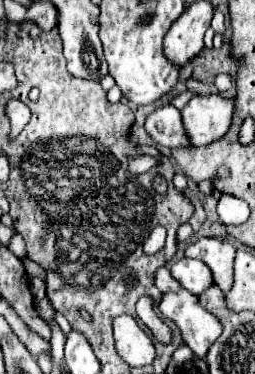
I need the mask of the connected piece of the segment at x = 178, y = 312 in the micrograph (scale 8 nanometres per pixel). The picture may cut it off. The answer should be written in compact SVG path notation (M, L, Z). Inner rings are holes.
M189 290L163 294L159 310L179 326L185 344L197 358L207 356L207 350L223 330L221 322L211 312L203 310L199 298Z

